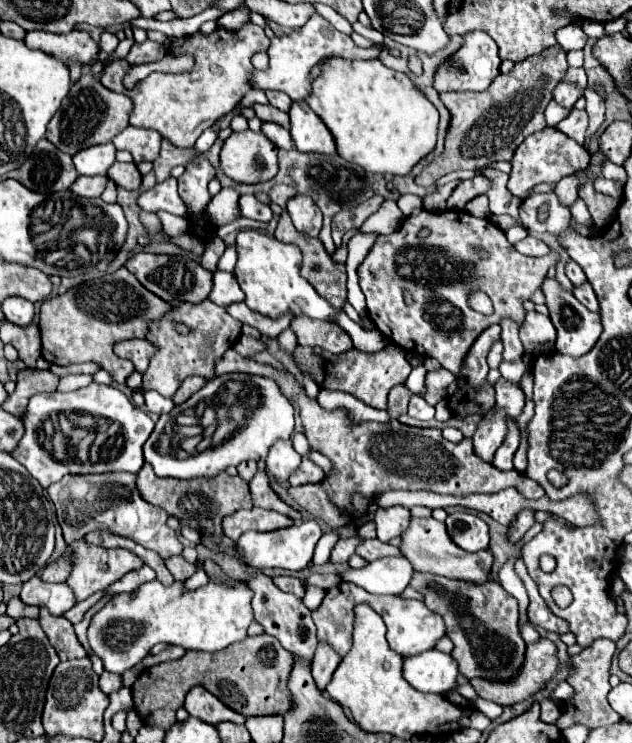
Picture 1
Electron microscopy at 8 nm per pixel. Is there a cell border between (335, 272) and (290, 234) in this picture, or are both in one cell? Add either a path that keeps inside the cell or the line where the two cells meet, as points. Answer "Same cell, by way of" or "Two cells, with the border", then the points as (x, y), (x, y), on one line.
Same cell, by way of (308, 252)

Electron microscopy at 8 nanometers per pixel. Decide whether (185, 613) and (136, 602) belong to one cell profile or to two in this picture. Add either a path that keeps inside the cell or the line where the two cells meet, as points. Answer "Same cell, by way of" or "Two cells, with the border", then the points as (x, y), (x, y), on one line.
Same cell, by way of (159, 622)

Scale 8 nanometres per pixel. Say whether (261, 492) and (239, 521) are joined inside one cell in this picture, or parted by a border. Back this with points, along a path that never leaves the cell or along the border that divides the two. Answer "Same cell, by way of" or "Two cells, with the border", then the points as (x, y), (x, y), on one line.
Two cells, with the border (253, 507), (279, 512), (280, 514), (287, 516), (290, 520), (292, 520), (293, 523)

